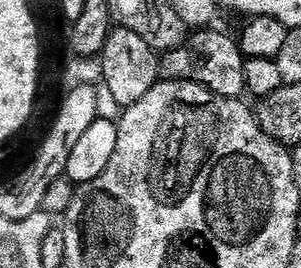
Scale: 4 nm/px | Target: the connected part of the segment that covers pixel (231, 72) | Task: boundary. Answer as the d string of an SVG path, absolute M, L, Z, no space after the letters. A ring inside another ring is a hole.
M207 27L191 32L180 47L170 50L161 58L161 72L175 81L195 81L221 97L241 98L246 93L242 52L233 36L217 33L216 30Z

